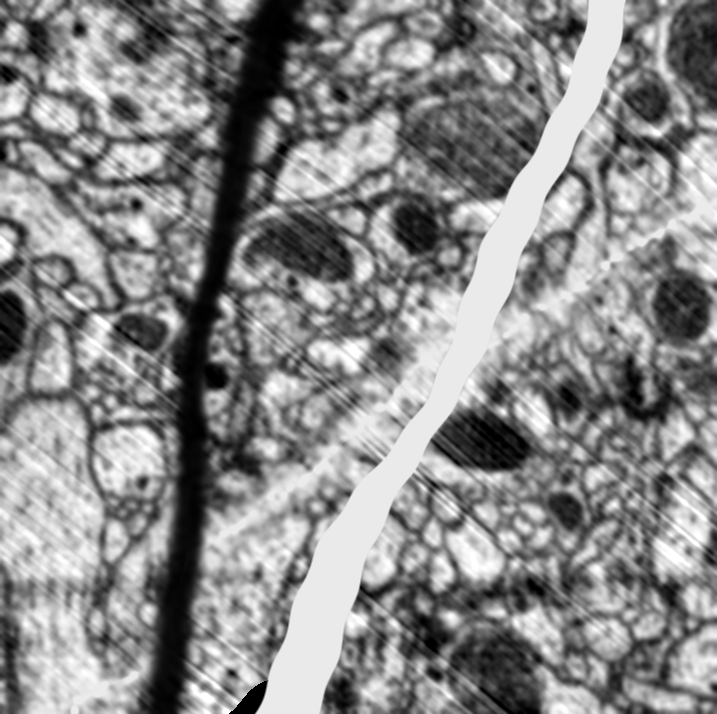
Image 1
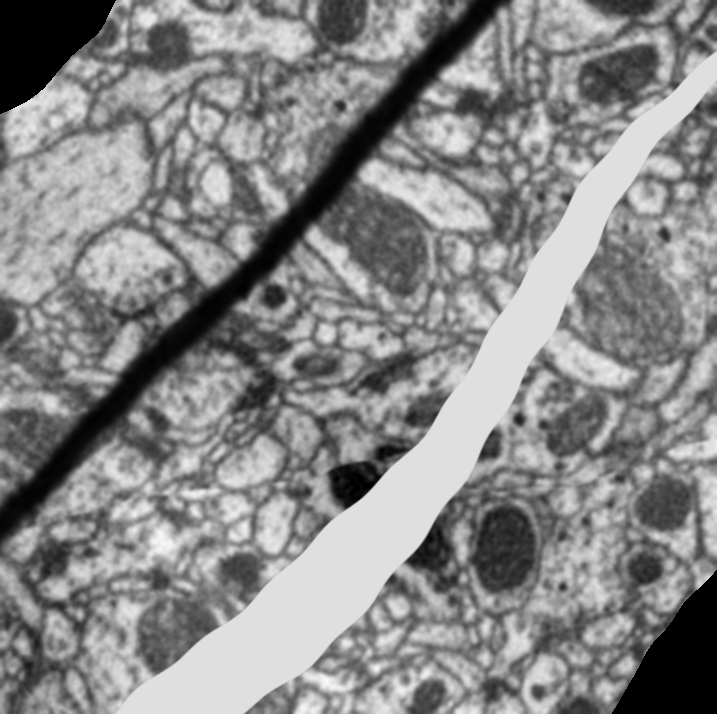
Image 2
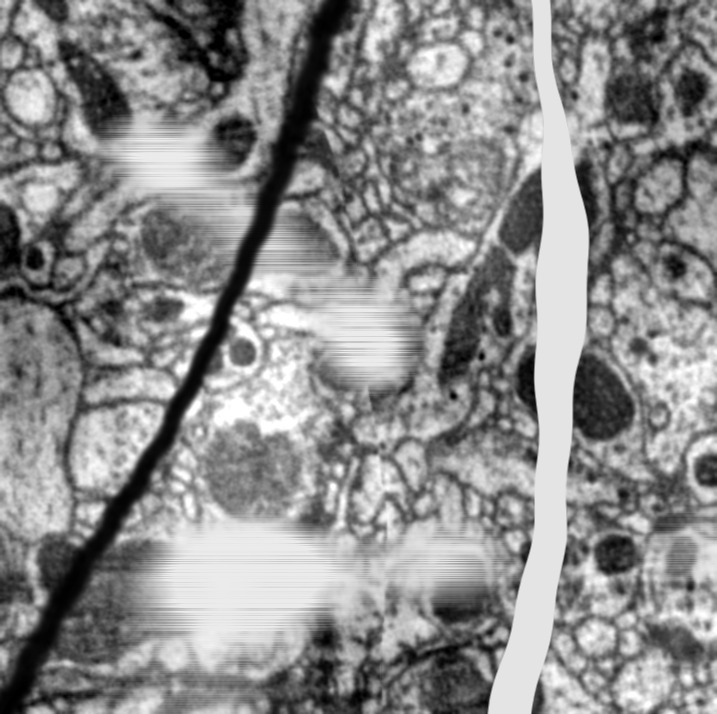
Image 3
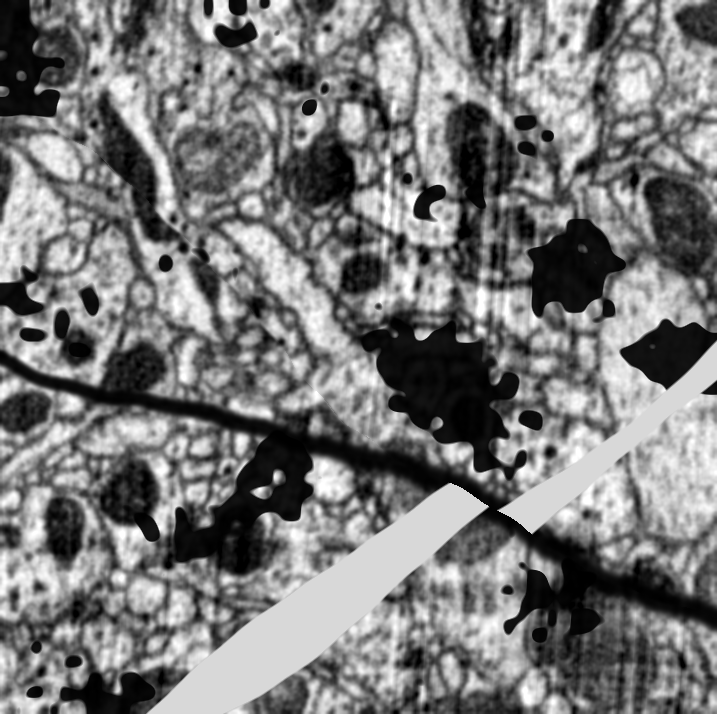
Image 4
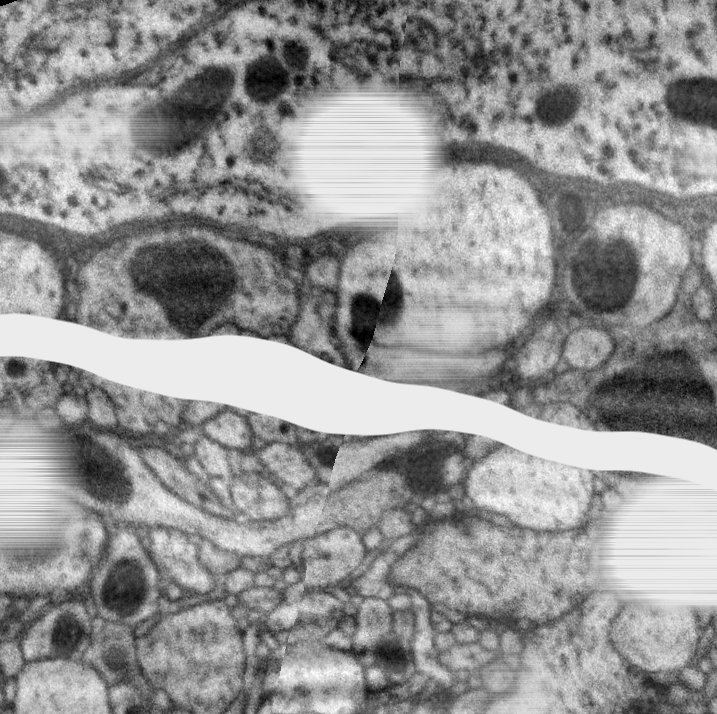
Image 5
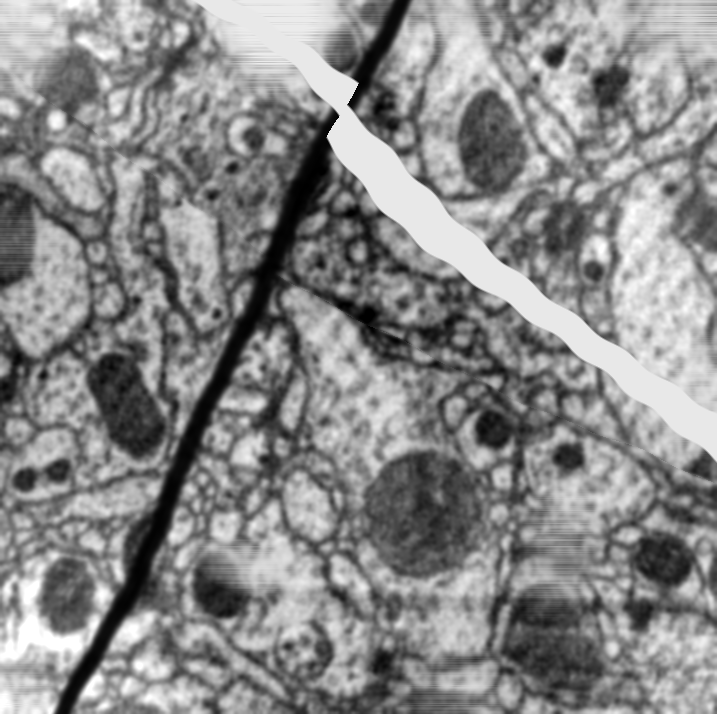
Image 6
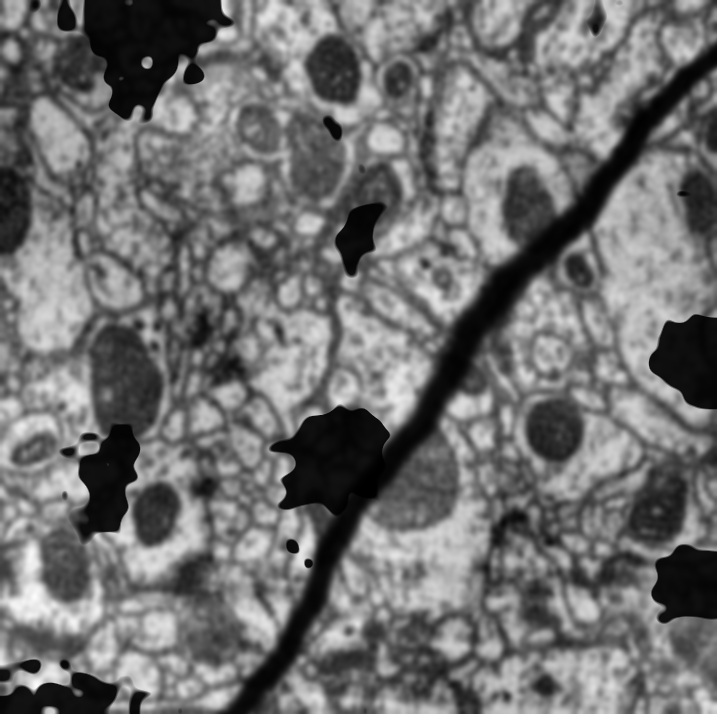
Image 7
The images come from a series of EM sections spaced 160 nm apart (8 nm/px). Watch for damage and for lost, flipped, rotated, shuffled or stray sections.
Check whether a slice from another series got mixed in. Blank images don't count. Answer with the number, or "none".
5

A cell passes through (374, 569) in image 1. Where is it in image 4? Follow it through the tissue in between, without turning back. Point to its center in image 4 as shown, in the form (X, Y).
(327, 470)

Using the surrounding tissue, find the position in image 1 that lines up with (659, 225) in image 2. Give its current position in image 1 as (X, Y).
(453, 60)

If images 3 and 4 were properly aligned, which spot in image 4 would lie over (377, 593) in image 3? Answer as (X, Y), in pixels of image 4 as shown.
(355, 639)

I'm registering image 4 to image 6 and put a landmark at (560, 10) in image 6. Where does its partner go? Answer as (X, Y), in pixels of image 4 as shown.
(543, 17)

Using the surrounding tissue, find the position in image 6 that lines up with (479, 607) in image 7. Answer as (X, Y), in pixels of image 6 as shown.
(492, 637)

